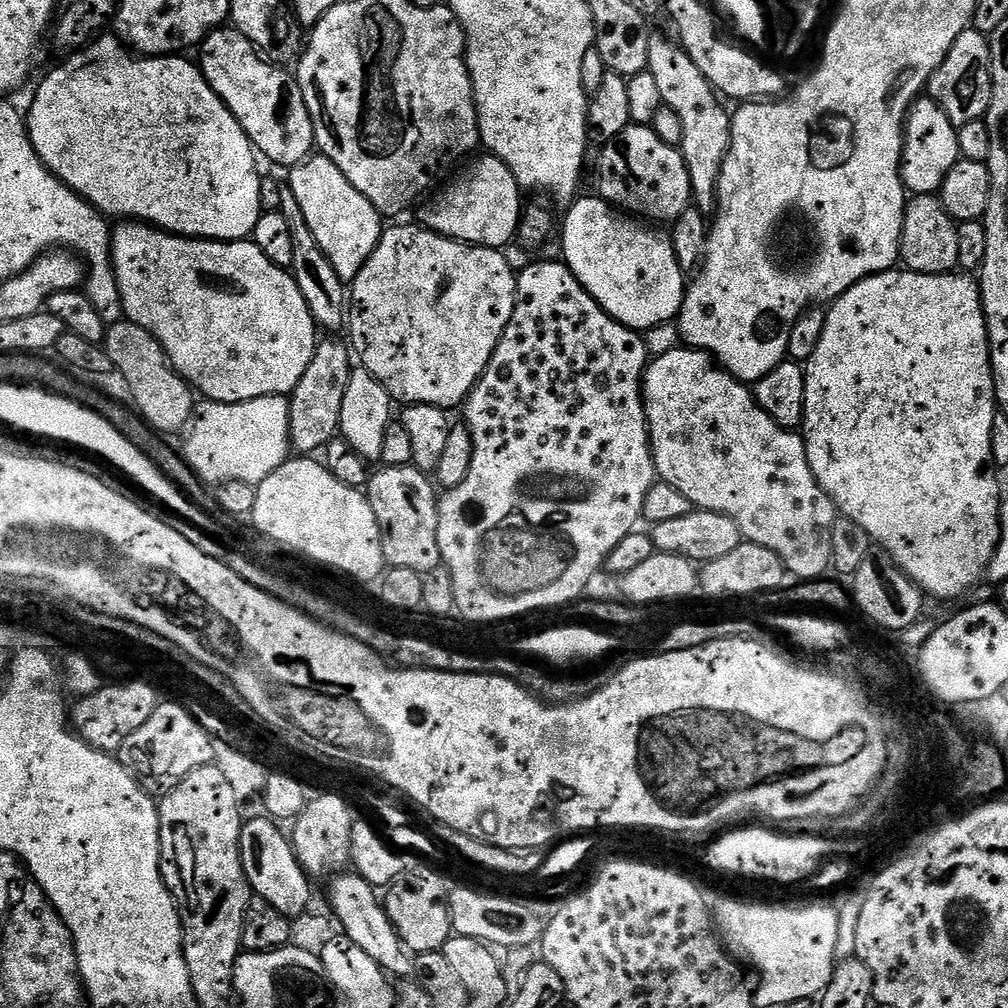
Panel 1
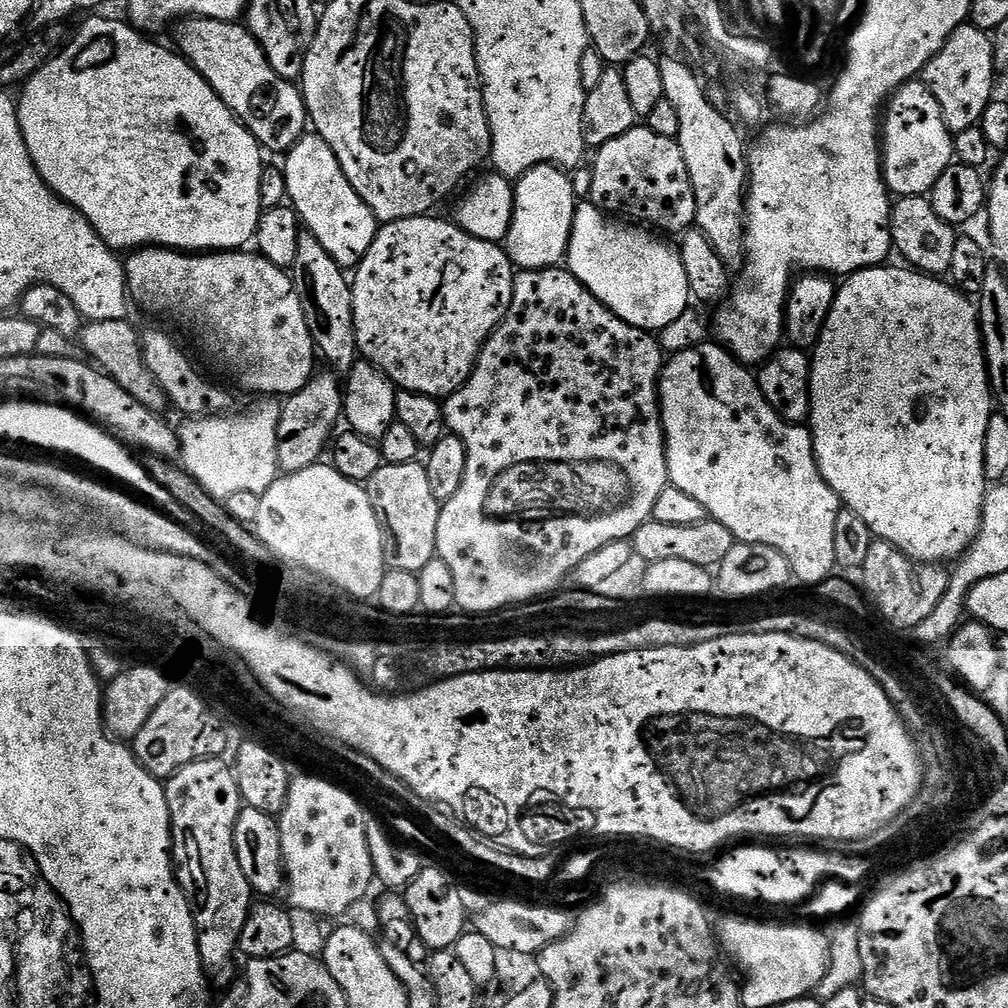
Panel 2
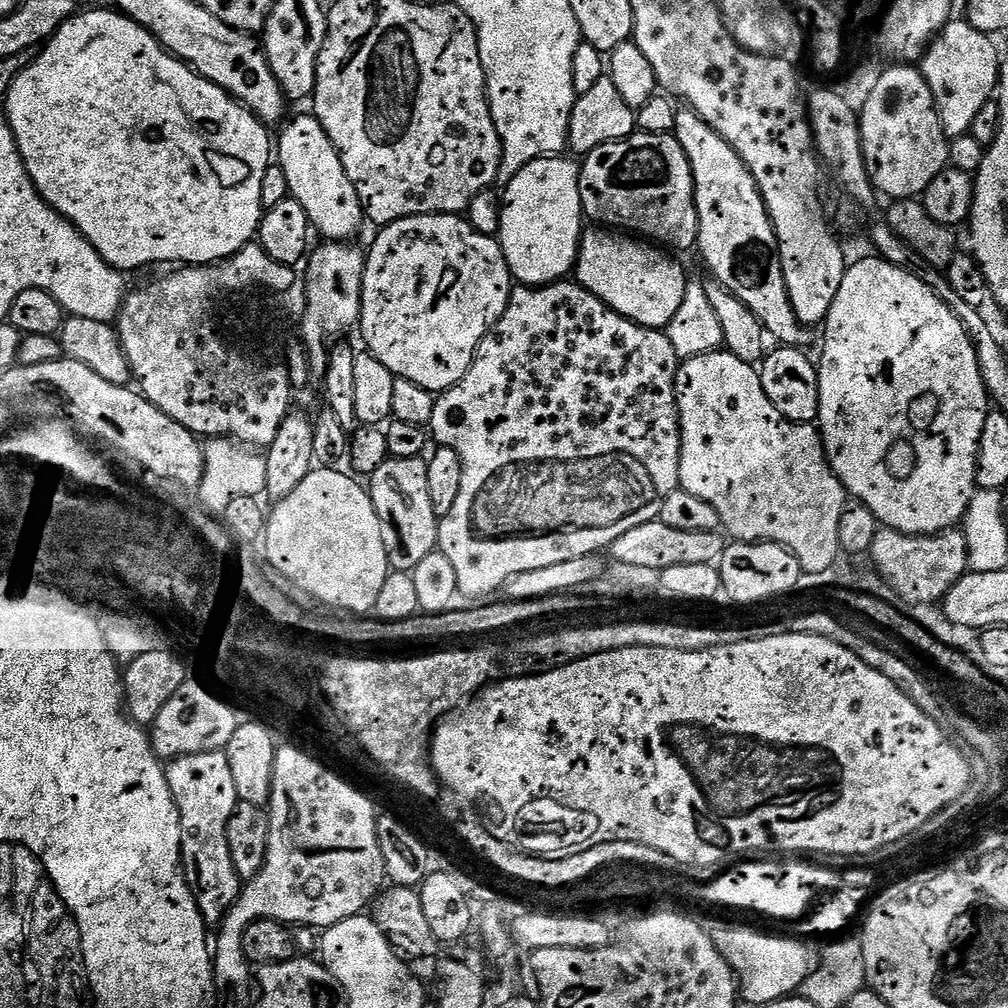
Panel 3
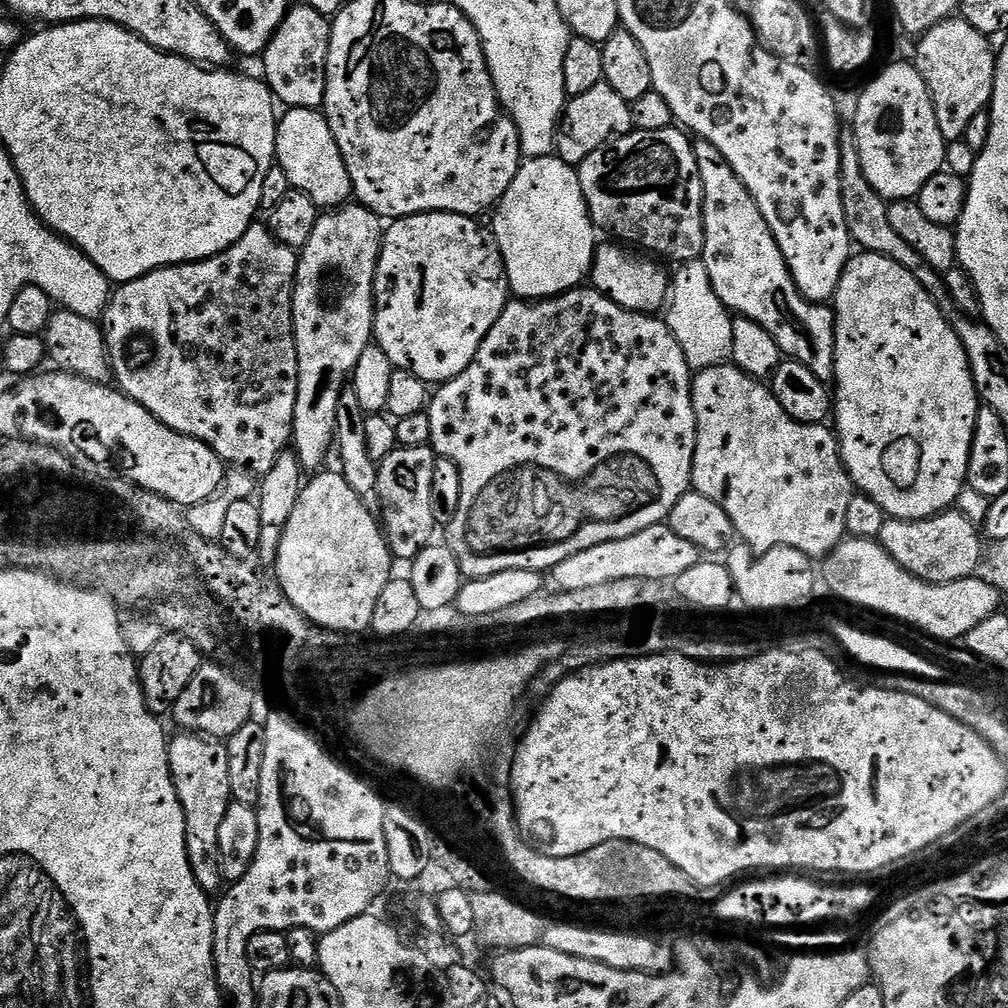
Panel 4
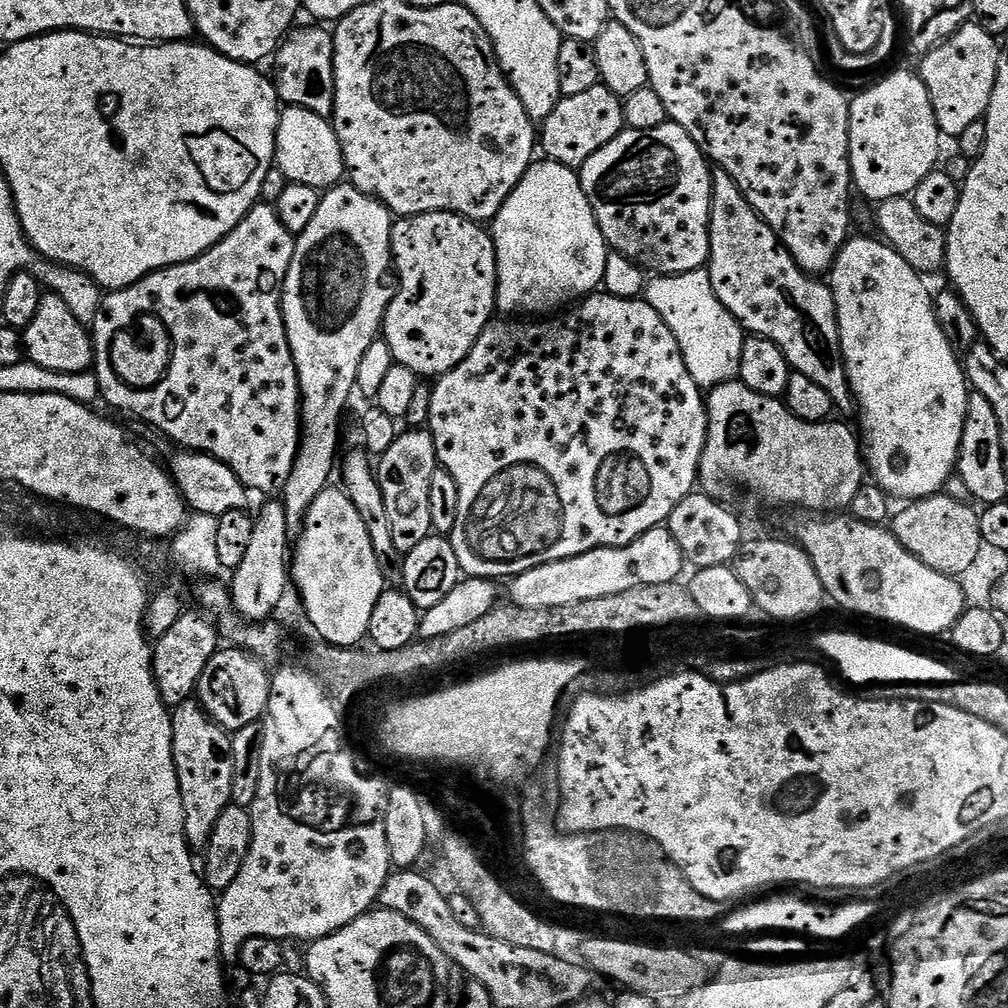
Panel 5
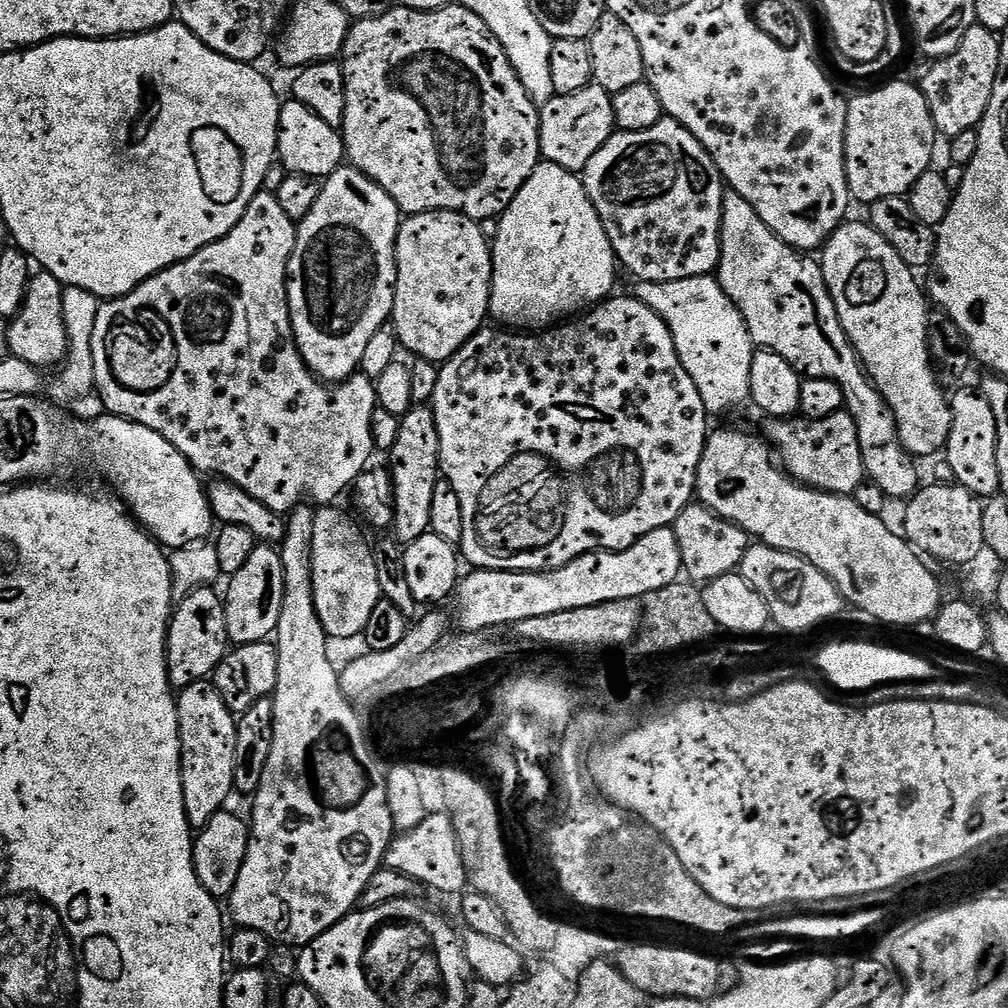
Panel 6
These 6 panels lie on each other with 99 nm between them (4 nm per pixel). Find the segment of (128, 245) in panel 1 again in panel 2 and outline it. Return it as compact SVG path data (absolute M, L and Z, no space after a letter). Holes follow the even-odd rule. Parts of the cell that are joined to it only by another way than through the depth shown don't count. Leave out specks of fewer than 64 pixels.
M149 246L147 248L135 249L127 257L126 275L128 277L128 290L133 301L136 300L148 312L157 312L160 316L173 316L176 320L181 320L184 324L189 324L193 328L192 336L205 348L212 352L212 356L245 388L248 392L261 392L264 398L287 398L294 395L306 382L310 382L318 365L318 349L310 334L310 326L306 322L304 313L304 302L296 293L296 285L292 282L292 277L287 271L278 266L274 266L262 255L252 250L209 250L203 254L193 254L174 248L158 248Z

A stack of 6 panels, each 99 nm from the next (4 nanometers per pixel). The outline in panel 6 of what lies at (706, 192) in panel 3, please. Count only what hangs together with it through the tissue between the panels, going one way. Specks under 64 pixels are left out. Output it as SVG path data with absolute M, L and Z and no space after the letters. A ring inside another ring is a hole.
M728 190L722 202L720 267L722 290L738 306L757 349L786 358L790 366L809 380L829 380L842 386L844 407L858 430L864 474L893 501L907 501L921 487L917 461L900 445L894 414L876 385L868 379L860 357L842 330L819 259L797 252L758 218L754 206L742 194Z

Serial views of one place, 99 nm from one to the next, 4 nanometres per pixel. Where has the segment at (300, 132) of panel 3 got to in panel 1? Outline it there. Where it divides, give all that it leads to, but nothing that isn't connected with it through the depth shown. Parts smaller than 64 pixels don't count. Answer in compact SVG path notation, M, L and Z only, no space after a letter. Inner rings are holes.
M323 154L313 155L291 169L287 187L292 190L298 200L302 213L306 218L306 226L310 226L310 234L318 238L318 246L330 258L330 266L345 282L355 280L362 266L374 254L380 241L382 217L376 207L334 166L330 157Z

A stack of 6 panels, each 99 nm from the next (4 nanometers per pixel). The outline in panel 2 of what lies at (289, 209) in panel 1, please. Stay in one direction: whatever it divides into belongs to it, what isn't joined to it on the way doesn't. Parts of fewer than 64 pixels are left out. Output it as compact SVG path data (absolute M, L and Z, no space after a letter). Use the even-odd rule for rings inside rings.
M307 230L301 231L298 240L298 258L294 258L290 269L296 293L304 302L306 322L310 326L310 334L315 342L319 355L329 369L340 374L351 372L358 359L356 347L356 331L354 330L354 302L352 301L352 285L345 269L340 267L330 254Z

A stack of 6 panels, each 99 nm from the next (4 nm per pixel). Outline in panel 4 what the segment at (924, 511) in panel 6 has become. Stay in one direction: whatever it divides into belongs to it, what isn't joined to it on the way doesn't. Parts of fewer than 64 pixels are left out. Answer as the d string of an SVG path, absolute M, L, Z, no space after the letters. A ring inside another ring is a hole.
M957 510L939 512L937 516L925 520L889 518L886 526L882 526L879 538L886 554L890 554L890 558L894 558L902 570L925 580L927 584L949 584L973 577L984 558L980 540L979 527Z

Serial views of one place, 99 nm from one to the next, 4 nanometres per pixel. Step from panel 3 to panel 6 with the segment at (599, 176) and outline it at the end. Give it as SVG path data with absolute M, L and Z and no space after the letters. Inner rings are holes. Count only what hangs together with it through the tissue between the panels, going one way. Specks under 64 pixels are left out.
M665 118L650 130L617 131L590 158L582 171L584 189L610 238L616 259L636 275L637 281L674 282L682 278L713 275L720 267L722 202L726 185L718 166L677 120Z

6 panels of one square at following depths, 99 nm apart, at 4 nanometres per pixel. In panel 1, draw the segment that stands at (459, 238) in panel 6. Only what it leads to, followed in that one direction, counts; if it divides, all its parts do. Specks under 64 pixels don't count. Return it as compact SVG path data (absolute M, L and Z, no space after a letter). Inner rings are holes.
M419 223L400 224L397 228L385 227L380 233L380 241L362 266L362 270L350 284L350 315L346 320L347 331L352 331L350 348L362 363L363 371L369 372L392 396L393 401L404 400L405 405L433 404L445 410L459 409L472 393L472 388L480 381L510 318L516 309L517 273L510 266L507 255L494 248L479 248L477 244L464 244L460 240L451 240L437 232L431 232Z

